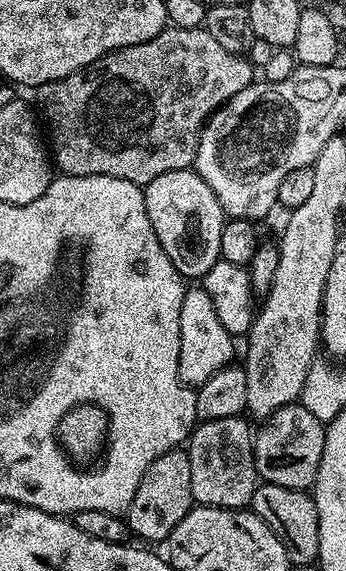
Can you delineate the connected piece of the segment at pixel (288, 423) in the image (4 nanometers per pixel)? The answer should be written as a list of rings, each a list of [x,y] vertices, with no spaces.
[[[299,402],[282,406],[270,413],[254,432],[252,453],[257,477],[265,484],[287,488],[311,489],[322,462],[325,421],[314,418]]]

